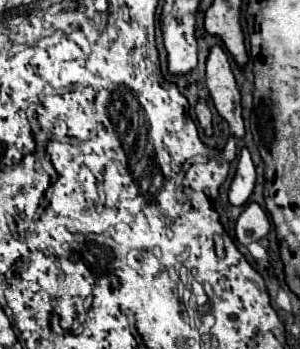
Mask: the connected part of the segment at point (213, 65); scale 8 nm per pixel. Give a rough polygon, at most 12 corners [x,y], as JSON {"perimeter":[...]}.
{"perimeter":[[210,49],[206,85],[228,123],[244,123],[229,56]]}

